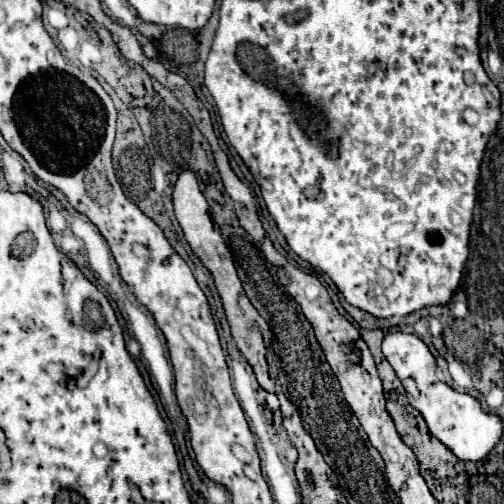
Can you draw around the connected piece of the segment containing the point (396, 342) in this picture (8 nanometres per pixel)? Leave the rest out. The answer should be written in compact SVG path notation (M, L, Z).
M389 332L383 338L383 354L389 360L389 364L393 366L395 374L399 376L411 406L423 418L431 418L429 430L437 440L441 440L447 448L451 448L451 452L457 452L457 456L461 456L461 460L475 462L475 460L485 458L493 450L493 446L499 442L499 438L503 434L501 418L495 414L485 414L479 400L475 400L469 394L459 394L445 382L437 380L437 376L435 376L437 364L425 342L421 342L415 334Z

